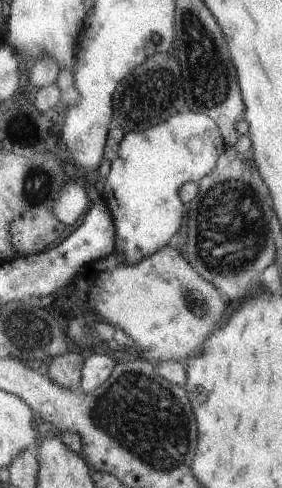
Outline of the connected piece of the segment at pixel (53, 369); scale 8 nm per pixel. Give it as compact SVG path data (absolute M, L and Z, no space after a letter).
M73 347L70 352L50 361L47 377L62 388L78 391L84 361L80 349Z

